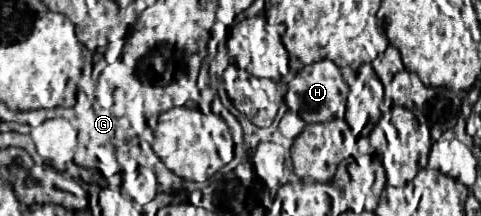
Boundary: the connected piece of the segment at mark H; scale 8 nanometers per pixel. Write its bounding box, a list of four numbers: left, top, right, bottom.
[285,60,349,124]

